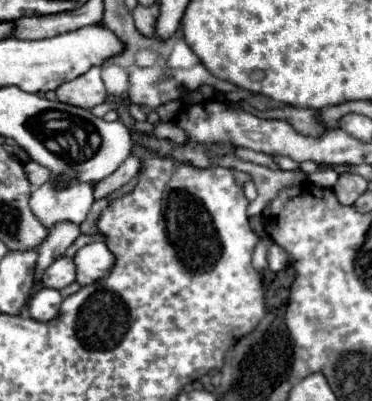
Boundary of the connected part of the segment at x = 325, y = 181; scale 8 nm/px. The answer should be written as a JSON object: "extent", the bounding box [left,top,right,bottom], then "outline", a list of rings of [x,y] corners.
{"extent":[309,168,339,188],"outline":[[[323,168],[321,172],[315,172],[309,176],[309,180],[319,188],[333,188],[337,178],[339,178],[339,174],[333,168]]]}

